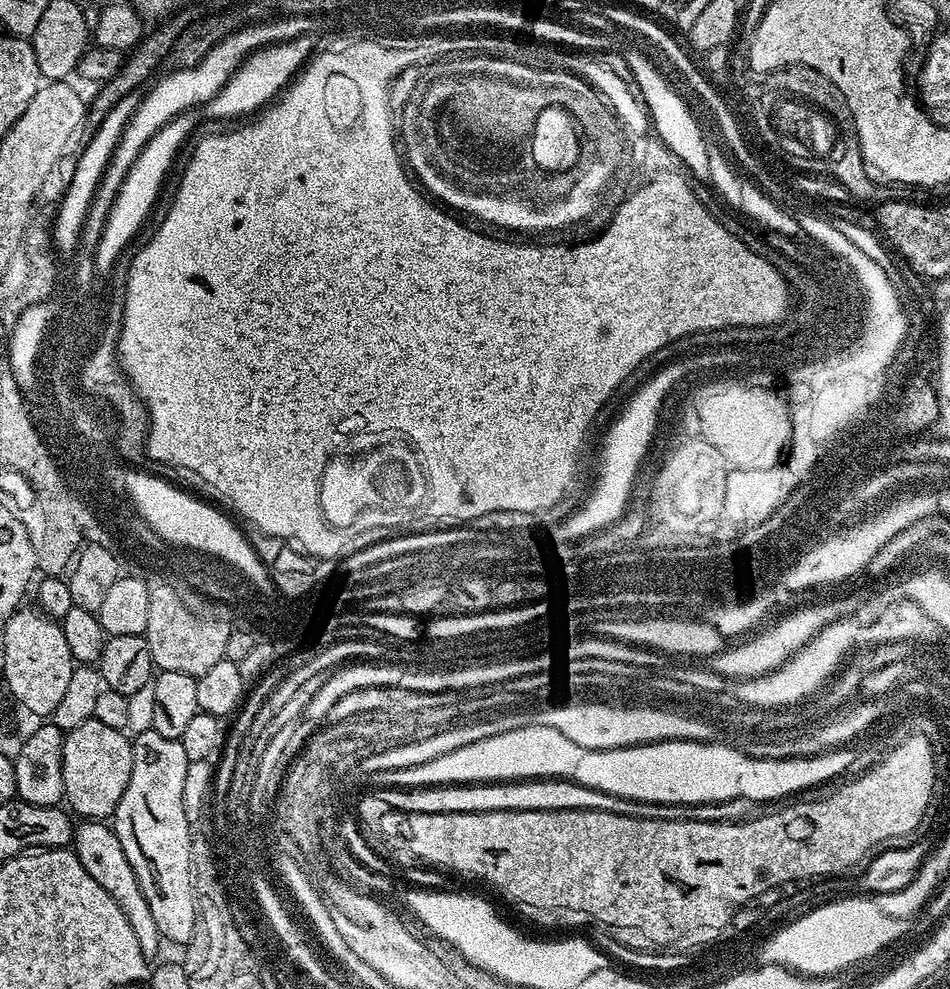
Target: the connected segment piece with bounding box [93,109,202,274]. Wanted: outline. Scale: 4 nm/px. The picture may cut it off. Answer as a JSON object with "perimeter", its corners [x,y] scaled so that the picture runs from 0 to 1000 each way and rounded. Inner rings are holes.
{"perimeter":[[[203,110],[185,116],[171,131],[166,131],[166,134],[162,135],[158,144],[151,149],[149,156],[138,168],[133,183],[129,184],[128,190],[126,190],[124,198],[120,202],[120,208],[117,209],[112,229],[108,231],[107,241],[98,256],[98,265],[102,276],[107,277],[107,275],[112,275],[116,271],[119,272],[123,268],[123,263],[132,249],[136,247],[154,224],[165,202],[173,181],[180,173],[184,158],[188,151],[198,144],[198,138],[207,129],[213,119],[212,115],[213,113],[209,110]]]}

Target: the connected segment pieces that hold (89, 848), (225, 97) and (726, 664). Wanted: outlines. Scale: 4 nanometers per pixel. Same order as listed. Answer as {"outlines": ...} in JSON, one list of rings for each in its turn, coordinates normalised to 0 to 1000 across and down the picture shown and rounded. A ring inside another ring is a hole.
{"outlines":[[[[88,829],[78,837],[78,860],[91,876],[91,884],[124,912],[124,920],[133,924],[133,932],[137,932],[137,940],[141,940],[141,948],[149,957],[152,966],[160,969],[171,956],[171,947],[166,936],[162,933],[162,924],[158,924],[158,912],[154,912],[154,904],[149,904],[149,896],[145,896],[145,888],[141,884],[141,876],[133,869],[133,859],[128,859],[128,851],[124,851],[121,836],[104,829]]],[[[332,35],[319,36],[307,39],[305,42],[285,44],[274,52],[260,58],[255,67],[241,79],[236,88],[223,101],[221,112],[227,119],[244,119],[255,117],[263,113],[268,114],[287,102],[300,89],[300,87],[311,78],[311,75],[321,66],[321,63],[329,56],[334,37]]],[[[863,607],[856,611],[837,614],[829,620],[816,626],[813,632],[805,632],[789,644],[786,644],[776,655],[759,657],[748,664],[747,675],[752,679],[762,677],[762,684],[769,688],[785,688],[794,684],[806,683],[807,679],[817,677],[826,667],[839,660],[848,650],[854,648],[869,633],[883,627],[880,615],[869,615]],[[767,657],[767,659],[766,659]],[[775,679],[775,681],[769,681]]]]}

